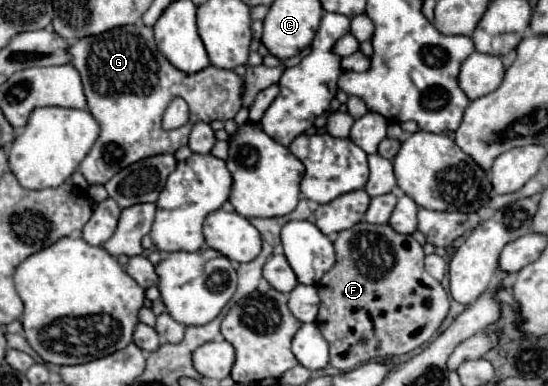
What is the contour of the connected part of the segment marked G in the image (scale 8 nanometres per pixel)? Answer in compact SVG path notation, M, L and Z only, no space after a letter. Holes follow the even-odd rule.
M131 24L107 30L99 36L87 36L71 44L71 64L79 70L89 112L101 126L101 134L79 172L85 180L95 184L107 184L121 168L163 152L177 152L187 144L189 132L195 122L231 120L241 110L243 78L231 70L207 66L197 74L183 74L173 68L169 60L157 50L153 42L153 28L145 24ZM173 98L185 98L191 116L189 122L177 130L163 130L161 116Z

